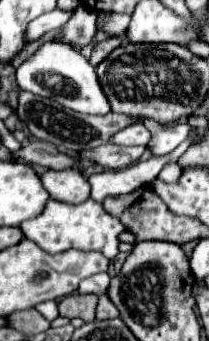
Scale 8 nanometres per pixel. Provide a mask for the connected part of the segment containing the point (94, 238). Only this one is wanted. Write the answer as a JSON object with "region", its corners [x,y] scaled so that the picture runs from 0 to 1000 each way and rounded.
{"region":[[[435,581],[388,598],[311,598],[282,587],[225,587],[206,622],[187,633],[91,657],[91,669],[120,686],[120,698],[158,704],[234,745],[282,745],[330,727],[368,727],[368,733],[493,739],[522,762],[541,762],[560,751],[560,739],[569,739],[560,692],[598,674],[598,663],[550,633],[512,628],[502,610]]]}

